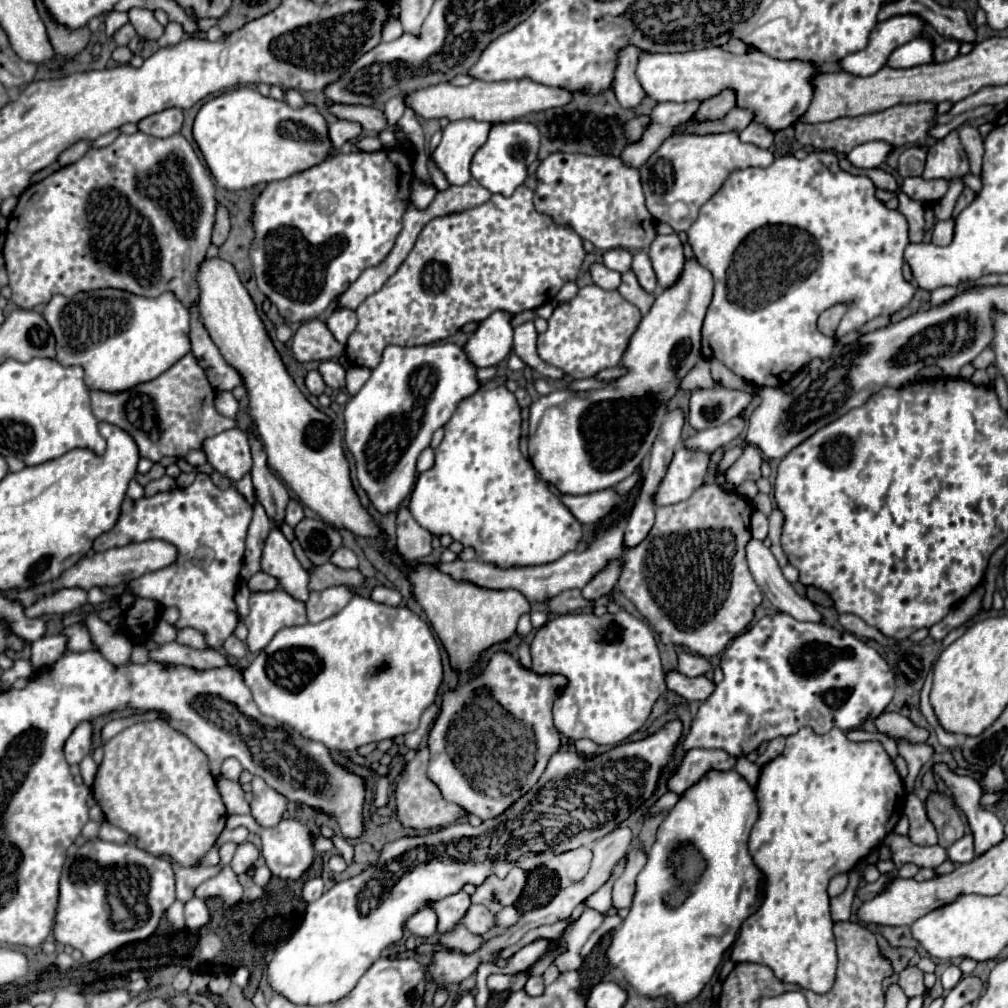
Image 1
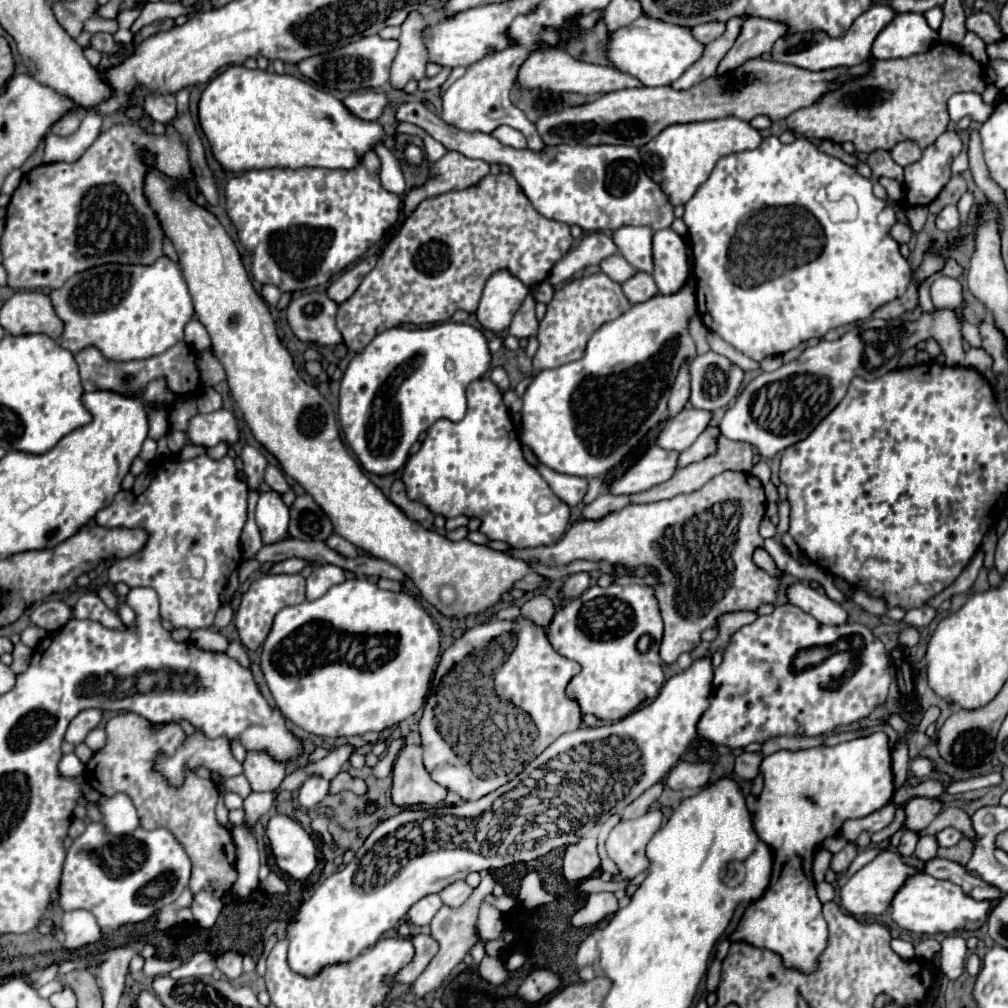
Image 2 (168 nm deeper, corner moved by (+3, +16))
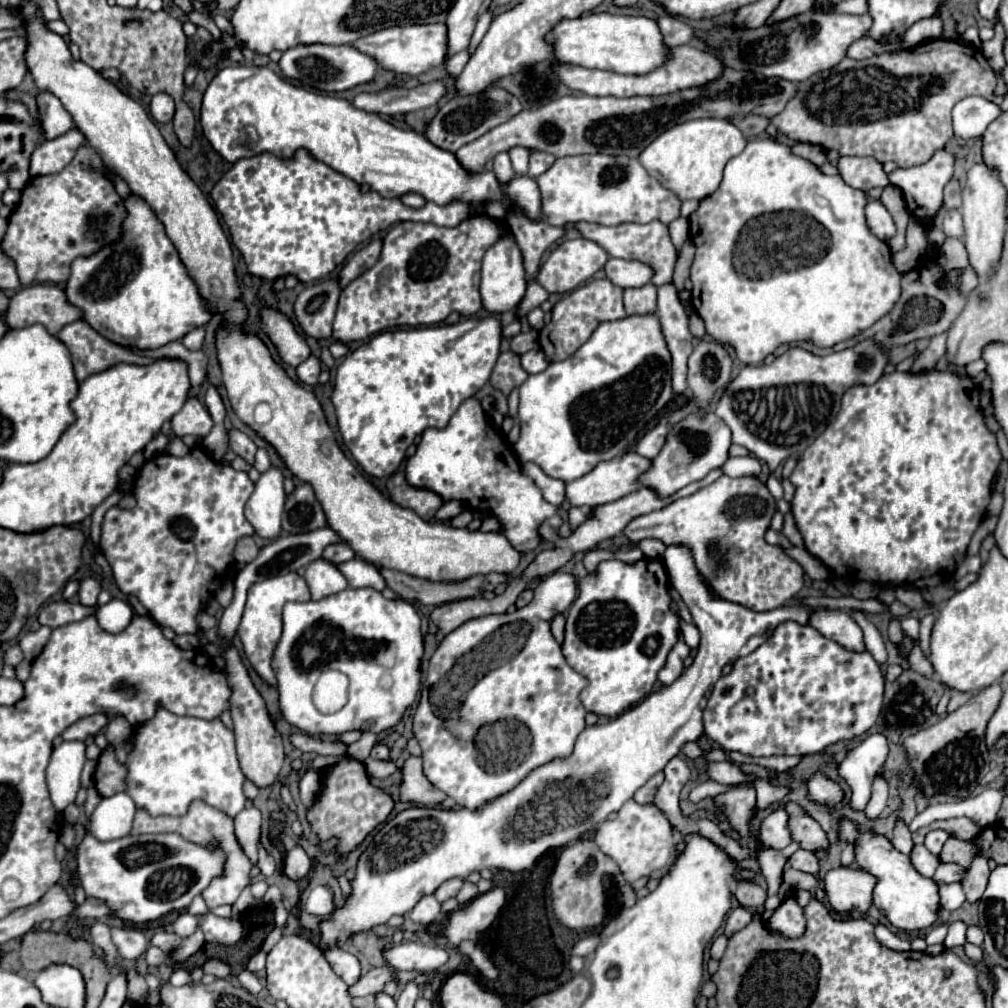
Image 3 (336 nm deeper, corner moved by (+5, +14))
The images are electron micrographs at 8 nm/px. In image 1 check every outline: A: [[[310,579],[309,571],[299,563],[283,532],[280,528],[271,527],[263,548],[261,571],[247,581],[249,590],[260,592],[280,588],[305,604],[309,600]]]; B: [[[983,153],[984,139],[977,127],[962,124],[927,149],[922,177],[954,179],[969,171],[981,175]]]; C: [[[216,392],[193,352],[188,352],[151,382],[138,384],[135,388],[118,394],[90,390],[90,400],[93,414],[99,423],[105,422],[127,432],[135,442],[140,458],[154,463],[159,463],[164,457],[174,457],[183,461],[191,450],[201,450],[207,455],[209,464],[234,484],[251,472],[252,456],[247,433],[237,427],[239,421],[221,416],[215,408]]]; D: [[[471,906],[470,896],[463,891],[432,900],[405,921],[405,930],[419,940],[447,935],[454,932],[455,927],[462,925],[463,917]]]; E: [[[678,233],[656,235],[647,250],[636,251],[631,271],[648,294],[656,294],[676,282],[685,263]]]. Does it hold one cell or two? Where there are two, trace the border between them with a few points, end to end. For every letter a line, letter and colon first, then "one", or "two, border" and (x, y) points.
A: two, border (261, 571), (271, 575), (276, 580), (278, 587)
B: two, border (957, 129), (960, 143), (968, 158), (970, 170)
C: two, border (236, 427), (226, 429), (209, 437), (202, 444), (202, 450)
D: two, border (426, 905), (434, 911), (436, 919), (435, 932), (437, 935)
E: two, border (647, 250), (653, 270), (659, 289)

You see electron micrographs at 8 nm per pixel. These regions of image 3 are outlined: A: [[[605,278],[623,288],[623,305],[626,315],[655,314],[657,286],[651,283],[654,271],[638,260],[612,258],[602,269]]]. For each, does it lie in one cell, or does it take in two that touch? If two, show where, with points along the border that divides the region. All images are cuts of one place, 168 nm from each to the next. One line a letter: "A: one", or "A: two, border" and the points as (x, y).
A: two, border (650, 283), (637, 287), (625, 287), (623, 289)

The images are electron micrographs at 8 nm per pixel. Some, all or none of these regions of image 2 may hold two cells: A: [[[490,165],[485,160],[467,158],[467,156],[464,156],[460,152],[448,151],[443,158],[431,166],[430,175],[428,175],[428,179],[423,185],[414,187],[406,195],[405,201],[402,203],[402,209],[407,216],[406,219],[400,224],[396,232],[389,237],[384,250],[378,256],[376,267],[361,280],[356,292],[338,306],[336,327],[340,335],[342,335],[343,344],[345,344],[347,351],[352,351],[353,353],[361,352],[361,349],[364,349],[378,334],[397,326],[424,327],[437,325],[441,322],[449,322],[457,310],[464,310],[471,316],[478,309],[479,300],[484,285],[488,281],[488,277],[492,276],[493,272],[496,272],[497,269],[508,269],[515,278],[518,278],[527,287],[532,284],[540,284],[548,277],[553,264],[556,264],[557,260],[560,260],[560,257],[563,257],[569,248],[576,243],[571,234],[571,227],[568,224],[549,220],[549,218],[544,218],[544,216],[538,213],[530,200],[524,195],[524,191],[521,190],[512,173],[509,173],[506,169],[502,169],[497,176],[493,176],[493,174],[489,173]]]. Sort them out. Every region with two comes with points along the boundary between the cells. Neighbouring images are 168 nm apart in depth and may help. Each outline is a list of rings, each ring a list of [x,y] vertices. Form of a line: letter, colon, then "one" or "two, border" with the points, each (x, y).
A: two, border (489, 173), (474, 186), (426, 197), (406, 215)

